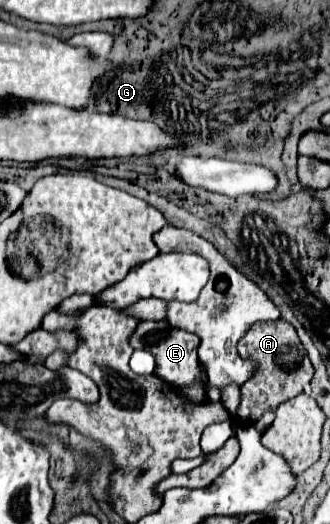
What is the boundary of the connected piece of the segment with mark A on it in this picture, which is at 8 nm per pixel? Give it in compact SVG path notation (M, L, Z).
M283 320L253 324L237 344L237 350L241 358L247 358L257 364L253 378L241 384L241 406L237 408L237 414L235 414L237 422L255 424L267 410L275 410L281 402L305 392L307 384L313 378L311 362L307 358L303 344L299 342L295 328Z

